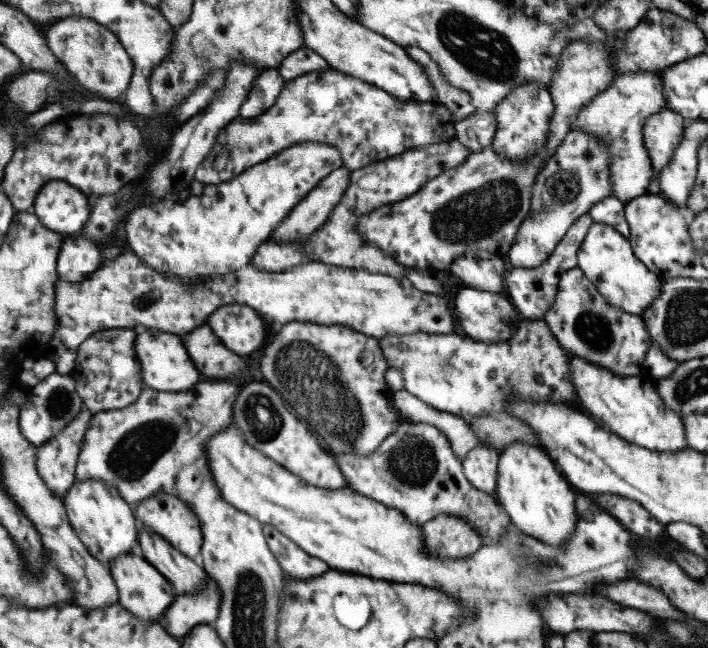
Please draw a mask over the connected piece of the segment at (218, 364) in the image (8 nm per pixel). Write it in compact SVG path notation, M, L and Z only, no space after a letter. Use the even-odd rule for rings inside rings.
M201 325L184 333L183 346L199 374L207 378L247 378L249 368L239 356L225 350L209 326Z

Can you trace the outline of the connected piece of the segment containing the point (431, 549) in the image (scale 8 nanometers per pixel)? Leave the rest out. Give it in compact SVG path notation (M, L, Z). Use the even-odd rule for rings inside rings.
M438 514L420 525L424 550L439 558L467 558L481 544L482 536L464 518Z

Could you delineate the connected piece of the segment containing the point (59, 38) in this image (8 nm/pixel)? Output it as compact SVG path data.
M65 17L56 20L45 33L45 42L51 54L66 68L81 87L98 92L108 100L121 97L129 85L132 62L117 37L97 22L83 17Z

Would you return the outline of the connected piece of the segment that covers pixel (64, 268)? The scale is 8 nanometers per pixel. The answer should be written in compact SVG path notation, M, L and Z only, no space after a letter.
M79 236L63 239L58 247L56 274L61 282L82 282L101 265L100 250L90 240Z

